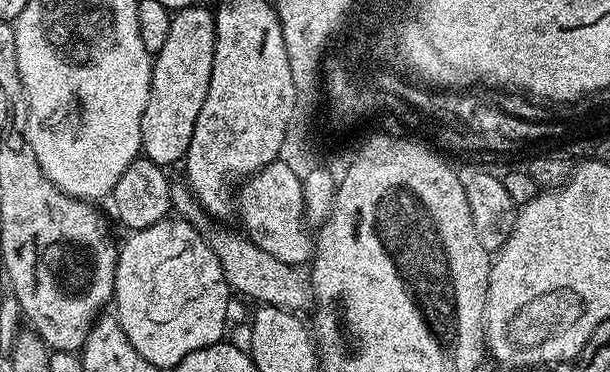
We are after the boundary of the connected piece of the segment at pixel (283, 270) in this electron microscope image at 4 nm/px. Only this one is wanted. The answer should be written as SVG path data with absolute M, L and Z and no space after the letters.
M214 229L208 233L208 242L222 264L224 279L230 289L235 294L243 293L262 305L275 305L276 308L291 311L309 310L312 305L309 276L301 268L280 263L280 259L268 255L268 251L254 244L249 236L238 233L232 233L228 229Z

